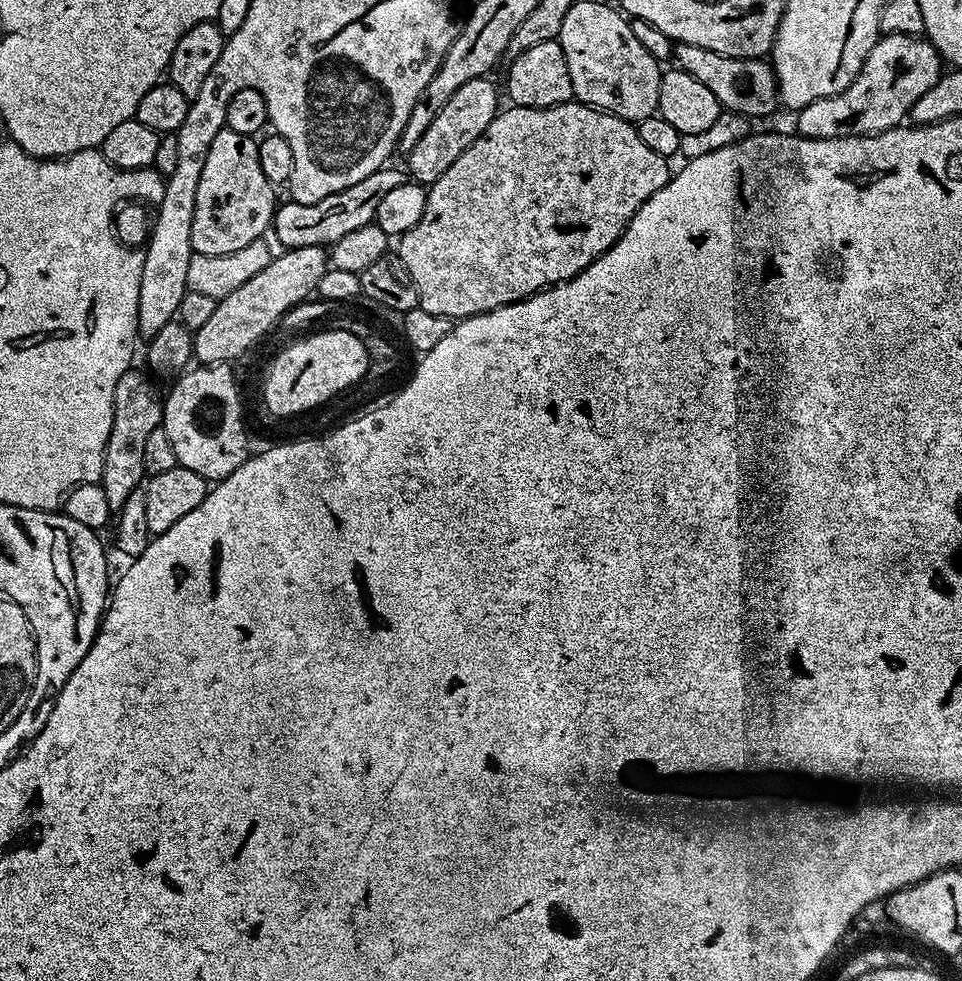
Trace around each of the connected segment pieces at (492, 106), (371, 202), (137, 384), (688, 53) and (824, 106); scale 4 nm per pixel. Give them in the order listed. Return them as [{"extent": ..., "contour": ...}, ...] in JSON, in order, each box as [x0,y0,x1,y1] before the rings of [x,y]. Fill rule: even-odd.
[{"extent":[406,78,498,186],"contour":[[[481,78],[474,82],[466,82],[442,110],[438,110],[438,115],[434,122],[430,122],[430,127],[426,129],[426,134],[418,138],[418,146],[406,154],[408,168],[406,172],[417,184],[430,186],[458,162],[458,158],[472,145],[475,140],[490,126],[490,122],[496,117],[498,105],[496,105],[496,88],[491,84],[491,79]]]},{"extent":[271,166,406,249],"contour":[[[393,166],[380,168],[370,178],[362,178],[362,182],[354,182],[354,186],[346,186],[346,190],[338,190],[338,194],[330,194],[330,198],[322,198],[322,202],[299,204],[289,199],[277,207],[275,216],[272,217],[271,231],[276,232],[276,240],[285,249],[305,248],[318,246],[324,248],[338,238],[359,230],[360,227],[373,223],[376,218],[378,205],[381,204],[385,194],[394,190],[394,186],[405,183],[406,176]]]},{"extent":[101,368,163,512],"contour":[[[131,368],[118,378],[114,388],[114,418],[111,422],[110,438],[107,439],[106,454],[103,456],[103,478],[101,484],[113,512],[120,510],[126,498],[145,479],[142,466],[143,447],[151,431],[163,423],[163,403],[151,380],[138,368]]]},{"extent":[674,43,778,118],"contour":[[[677,43],[674,48],[674,60],[679,68],[690,78],[698,78],[718,98],[721,109],[737,112],[749,118],[768,116],[778,108],[776,94],[776,75],[772,73],[771,63],[767,59],[734,58],[726,54],[714,54],[702,46]]]},{"extent":[795,35,942,138],"contour":[[[881,35],[870,50],[862,70],[842,90],[833,96],[818,98],[810,106],[795,113],[795,135],[806,138],[842,138],[843,136],[873,136],[891,128],[899,128],[909,119],[914,102],[938,82],[942,75],[940,51],[923,35]]]}]

